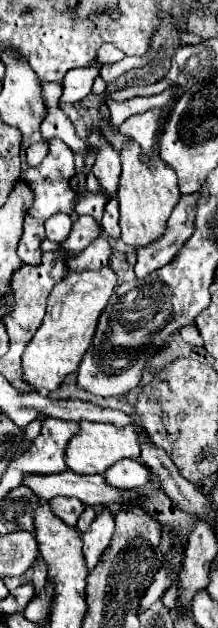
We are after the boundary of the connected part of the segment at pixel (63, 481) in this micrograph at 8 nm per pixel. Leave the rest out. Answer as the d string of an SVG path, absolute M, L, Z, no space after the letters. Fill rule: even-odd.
M72 470L60 474L28 474L22 480L38 498L52 500L54 496L74 496L90 506L98 504L134 504L134 492L120 492L104 482L102 476L80 476Z

